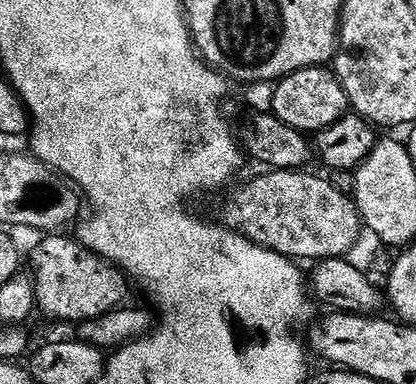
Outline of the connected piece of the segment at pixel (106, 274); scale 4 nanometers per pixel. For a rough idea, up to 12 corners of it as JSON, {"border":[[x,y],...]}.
{"border":[[73,235],[28,256],[39,313],[71,326],[127,303],[125,272]]}

